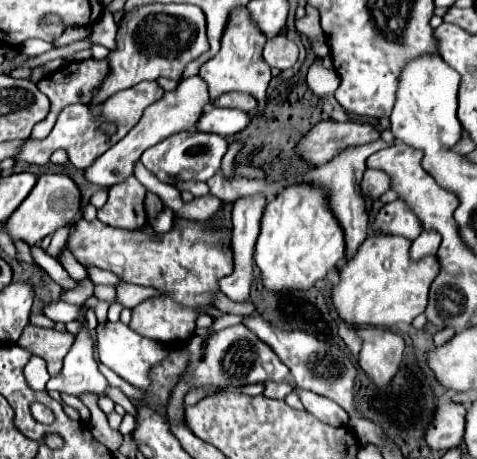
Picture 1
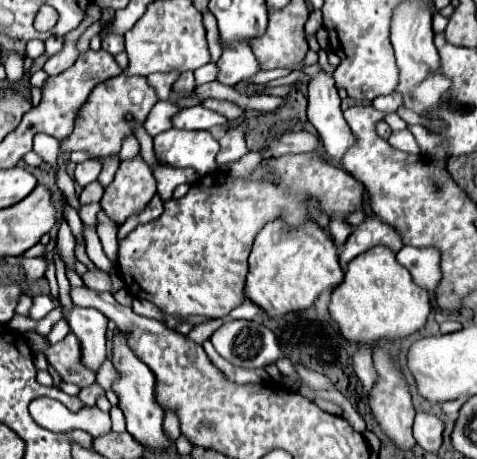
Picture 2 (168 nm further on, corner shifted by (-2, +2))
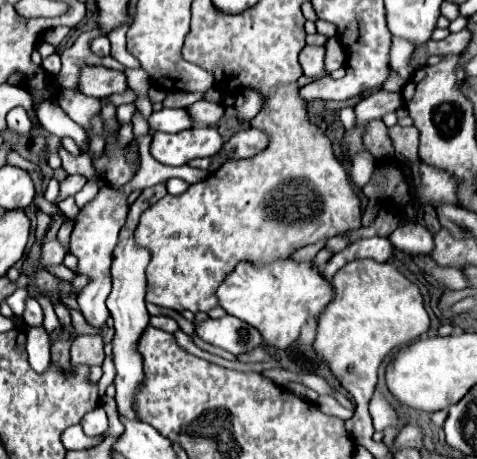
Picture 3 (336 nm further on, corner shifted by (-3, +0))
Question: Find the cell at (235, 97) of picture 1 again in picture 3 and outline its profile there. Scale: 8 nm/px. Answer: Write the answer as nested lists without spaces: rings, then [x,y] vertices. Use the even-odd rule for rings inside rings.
[[[200,100],[200,102],[194,102],[192,106],[188,106],[186,112],[192,116],[194,126],[214,126],[222,118],[224,108],[214,102]]]

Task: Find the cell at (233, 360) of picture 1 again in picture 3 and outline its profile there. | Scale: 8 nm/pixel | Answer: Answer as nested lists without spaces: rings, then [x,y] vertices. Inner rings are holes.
[[[222,316],[218,320],[208,318],[196,324],[194,330],[204,342],[218,346],[222,350],[228,350],[232,354],[242,354],[262,346],[260,334],[248,324],[236,320],[234,316]]]

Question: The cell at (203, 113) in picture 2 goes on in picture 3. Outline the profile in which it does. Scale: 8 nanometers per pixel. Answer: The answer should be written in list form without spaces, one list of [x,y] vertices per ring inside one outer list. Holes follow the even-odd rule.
[[[162,108],[158,112],[152,112],[148,118],[148,124],[152,130],[158,132],[182,132],[192,128],[192,118],[186,110],[174,110],[174,108]]]

